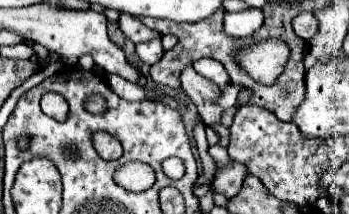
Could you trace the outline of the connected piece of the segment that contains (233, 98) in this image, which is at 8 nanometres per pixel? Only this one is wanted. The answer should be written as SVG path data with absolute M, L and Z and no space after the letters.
M227 85L227 89L221 91L221 99L219 105L223 105L223 109L231 109L237 103L237 95L239 95L239 85Z

